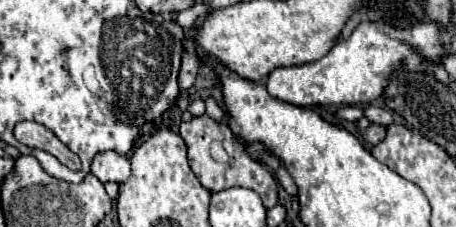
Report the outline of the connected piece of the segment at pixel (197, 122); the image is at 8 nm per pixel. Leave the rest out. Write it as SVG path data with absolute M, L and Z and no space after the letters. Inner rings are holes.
M209 115L203 117L193 117L189 123L181 123L181 137L187 143L187 151L189 151L189 165L193 169L193 173L197 175L197 179L201 181L201 185L205 189L209 189L211 193L229 189L229 187L247 187L259 193L259 197L263 199L265 207L271 209L277 205L277 181L273 179L273 175L267 171L265 165L261 165L259 161L253 161L247 153L245 153L245 143L235 139L233 131L229 129L227 117L223 119L223 123L215 123ZM213 141L221 141L229 159L225 163L217 163L211 159L209 155L209 147Z

